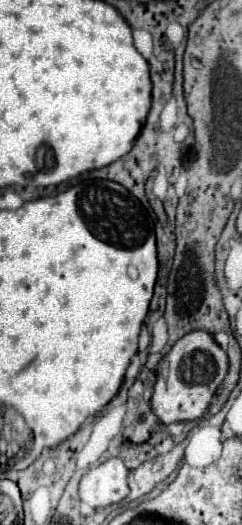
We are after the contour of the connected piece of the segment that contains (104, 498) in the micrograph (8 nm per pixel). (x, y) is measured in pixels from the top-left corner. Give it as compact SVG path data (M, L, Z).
M113 457L93 469L89 469L79 485L79 497L89 507L107 507L123 501L129 495L127 485L129 469L123 459Z

